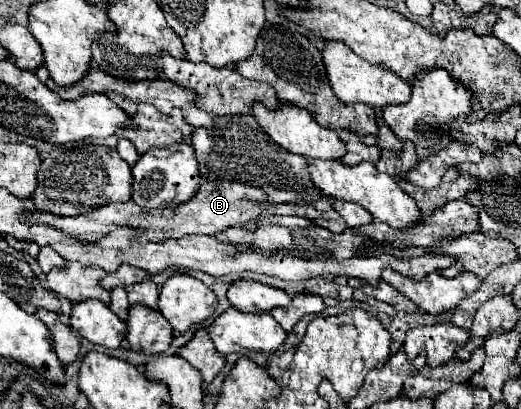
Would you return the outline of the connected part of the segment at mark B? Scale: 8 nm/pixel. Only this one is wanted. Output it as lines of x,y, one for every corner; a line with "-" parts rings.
204,180
200,190
196,192
196,196
192,196
188,202
176,206
176,208
166,208
166,210
142,210
142,208
132,208
132,202
126,204
106,204
100,208
94,208
90,212
84,212
80,216
74,218
64,218
64,216
54,216
48,212
32,212
30,218
26,218
26,222
38,222
38,224
46,224
50,228
58,228
62,234
74,238
74,240
82,240
86,244
94,244
98,242
102,236
108,236
116,226
128,226
138,230
136,240
140,244
148,244
148,242
162,242
168,238
182,238
186,234
206,234
206,236
214,236
226,228
232,226
240,226
246,230
254,230
254,222
256,218
268,216
268,214
278,214
278,216
302,216
308,220
318,222
322,218
322,226
334,234
340,234
346,230
346,222
342,220
342,216
332,208
332,200
328,196
322,196
318,200
318,204
308,206
308,204
260,204
260,188
248,186
248,184
236,184
236,182
212,182
212,180

